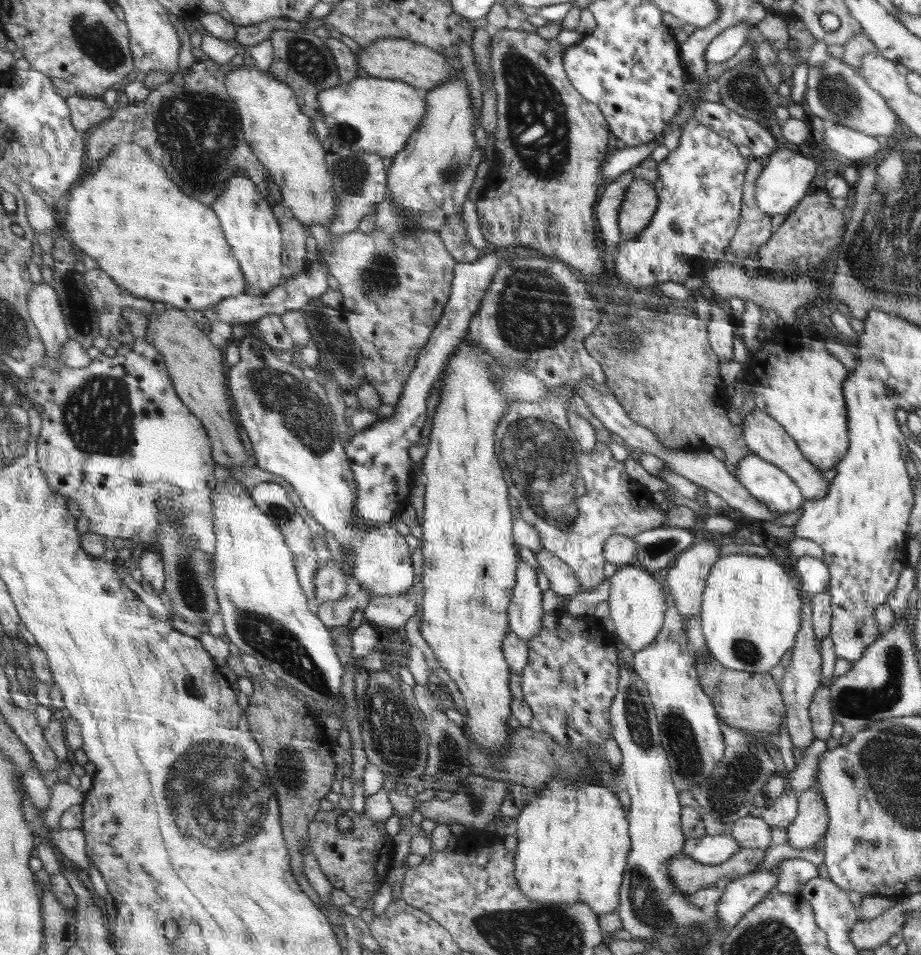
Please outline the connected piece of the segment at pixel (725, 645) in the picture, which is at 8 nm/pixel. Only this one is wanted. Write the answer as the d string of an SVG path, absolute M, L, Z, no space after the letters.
M732 554L719 558L707 579L707 589L703 594L700 610L703 638L714 659L725 667L747 673L767 673L780 662L784 652L795 646L804 616L803 600L800 600L798 590L790 584L790 580L792 578L788 576L788 572L780 564L776 564L772 556Z

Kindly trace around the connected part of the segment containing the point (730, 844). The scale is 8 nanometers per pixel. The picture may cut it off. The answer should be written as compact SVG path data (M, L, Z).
M727 831L718 836L706 835L686 841L683 852L701 863L718 864L729 859L740 848L739 843Z

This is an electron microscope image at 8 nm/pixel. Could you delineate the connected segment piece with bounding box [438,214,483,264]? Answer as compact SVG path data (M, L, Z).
M461 214L448 218L448 222L438 231L438 234L442 236L443 243L457 264L474 262L483 255L483 251L478 250L467 237Z

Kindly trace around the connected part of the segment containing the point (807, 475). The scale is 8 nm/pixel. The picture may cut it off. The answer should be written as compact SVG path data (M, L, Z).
M754 408L751 414L745 415L740 426L742 426L743 430L741 440L744 440L748 448L756 456L775 463L777 467L780 467L780 470L791 475L799 485L800 490L802 490L804 498L818 501L828 495L828 488L831 488L831 486L828 484L828 480L824 480L820 468L808 460L803 451L799 449L795 439L784 430L783 426L780 426L779 422L776 422L775 418L772 418L771 415L766 414L762 410Z

